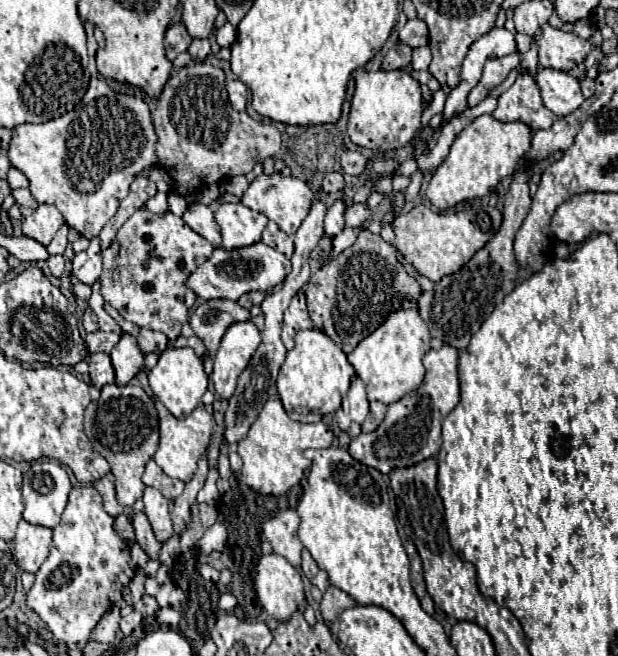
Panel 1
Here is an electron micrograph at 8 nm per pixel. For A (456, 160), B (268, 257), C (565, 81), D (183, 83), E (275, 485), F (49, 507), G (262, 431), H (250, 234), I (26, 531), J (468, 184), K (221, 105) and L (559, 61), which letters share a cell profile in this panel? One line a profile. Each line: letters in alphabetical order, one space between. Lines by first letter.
A J
B
C
D K
E G
F
H
I
L

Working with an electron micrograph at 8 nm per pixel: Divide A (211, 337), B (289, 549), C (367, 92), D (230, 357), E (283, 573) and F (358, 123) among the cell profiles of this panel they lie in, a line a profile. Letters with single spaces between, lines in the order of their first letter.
A
B
C F
D
E

